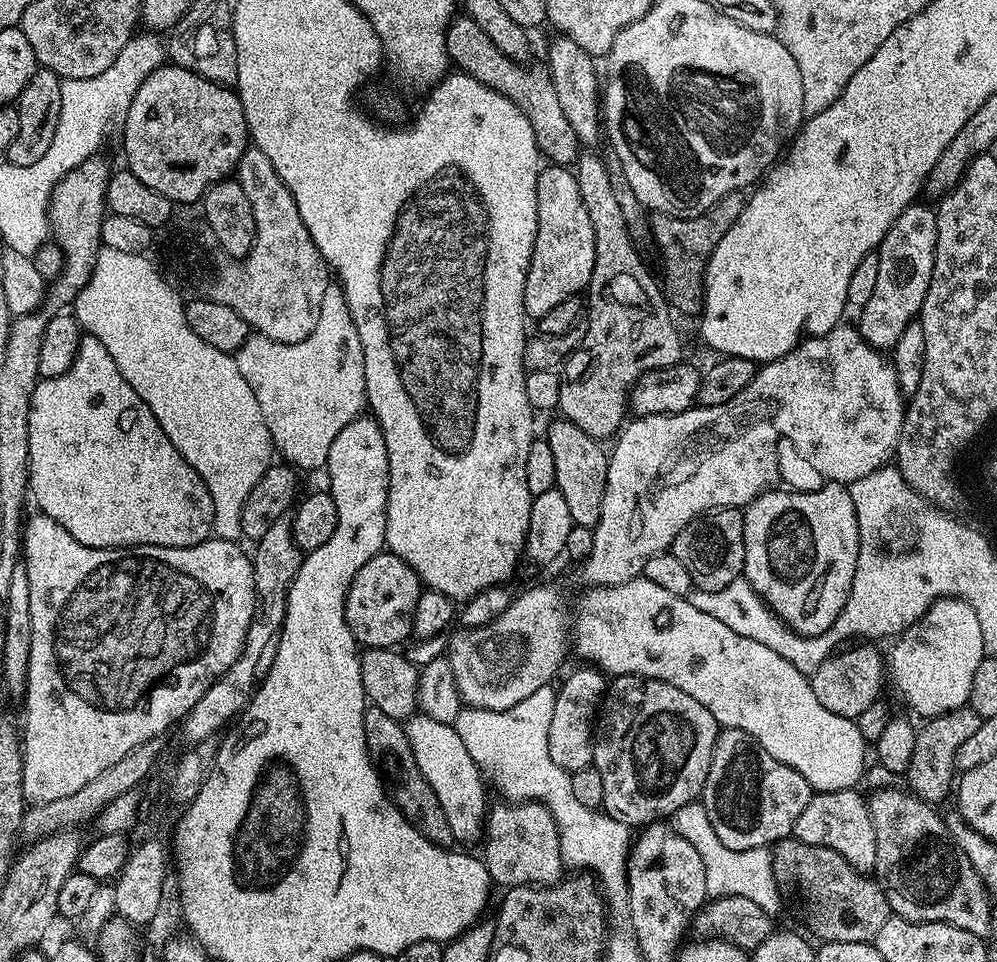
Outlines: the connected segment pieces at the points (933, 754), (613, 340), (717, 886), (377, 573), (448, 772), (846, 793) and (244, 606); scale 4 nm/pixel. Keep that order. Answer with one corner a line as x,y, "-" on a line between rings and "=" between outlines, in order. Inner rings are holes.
967,706
955,708
941,716
933,716
927,722
919,725
914,742
914,758
910,758
910,766
906,773
907,787
911,795
920,800
937,802
949,799
954,788
954,777
957,775
956,751
966,738
971,738
974,730
978,730
981,719
974,709
-
952,775
953,780
952,780
=
584,150
577,156
574,165
578,190
590,214
590,226
594,226
594,274
586,289
586,319
588,329
582,342
572,351
572,355
562,365
560,377
559,415
565,420
588,422
600,420
608,412
608,404
616,404
631,392
633,384
642,374
666,366
681,363
680,332
672,321
673,313
664,298
661,285
648,273
644,260
640,257
637,241
627,232
626,221
622,218
621,207
610,187
609,174
601,157
595,151
=
697,802
682,806
670,817
672,829
702,857
702,866
706,866
706,890
709,897
741,896
750,898
750,902
762,906
766,914
779,917
781,885
776,882
772,870
772,854
768,848
754,850
730,850
730,846
722,846
718,834
714,834
714,826
710,826
710,814
706,814
703,803
=
385,550
370,558
370,562
366,562
366,566
362,566
358,574
354,574
354,582
350,582
350,590
346,594
346,622
354,634
357,645
365,649
396,648
407,636
411,637
421,591
422,585
416,571
393,552
=
413,714
404,724
404,733
410,742
414,762
418,762
418,770
422,770
422,778
430,782
430,790
434,790
434,795
442,805
453,841
460,846
468,846
464,844
472,844
476,839
477,843
486,823
490,799
484,793
485,777
474,758
470,758
470,750
466,750
462,738
458,738
455,727
423,714
=
856,788
816,792
810,802
806,802
806,810
802,810
798,817
794,836
810,846
826,846
830,850
838,850
838,854
842,854
842,858
846,858
854,870
868,874
876,867
878,842
875,841
874,822
870,818
868,801
858,793
=
35,514
22,524
22,563
26,566
26,574
30,578
30,622
33,632
30,633
30,670
26,690
22,697
24,703
24,724
22,720
22,747
24,750
24,769
22,770
22,786
24,798
29,805
55,802
57,798
66,798
70,794
78,794
86,782
98,778
102,770
110,770
118,758
126,758
134,746
147,740
163,737
167,728
181,723
188,711
210,690
210,686
242,654
242,646
246,642
246,630
250,630
250,622
256,617
256,591
254,590
254,570
252,557
234,540
209,538
185,548
167,548
166,546
150,546
139,544
133,548
91,548
82,546
54,518
43,514

